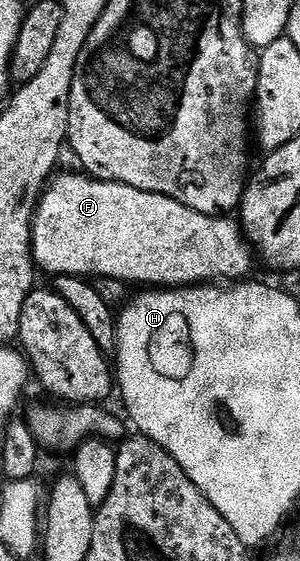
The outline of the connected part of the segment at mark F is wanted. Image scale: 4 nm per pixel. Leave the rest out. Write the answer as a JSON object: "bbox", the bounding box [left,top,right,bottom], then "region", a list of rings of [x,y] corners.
{"bbox":[32,171,254,287],"region":[[[80,171],[62,173],[49,180],[44,194],[40,196],[40,203],[36,206],[36,215],[32,218],[32,260],[43,272],[45,269],[46,272],[52,273],[51,275],[85,279],[109,277],[110,279],[118,279],[122,283],[133,281],[134,284],[140,285],[136,287],[199,287],[209,283],[240,283],[247,278],[244,276],[251,271],[254,249],[246,240],[243,228],[235,220],[224,215],[211,217],[205,213],[194,211],[161,193],[147,193],[117,181],[97,181]]]}

